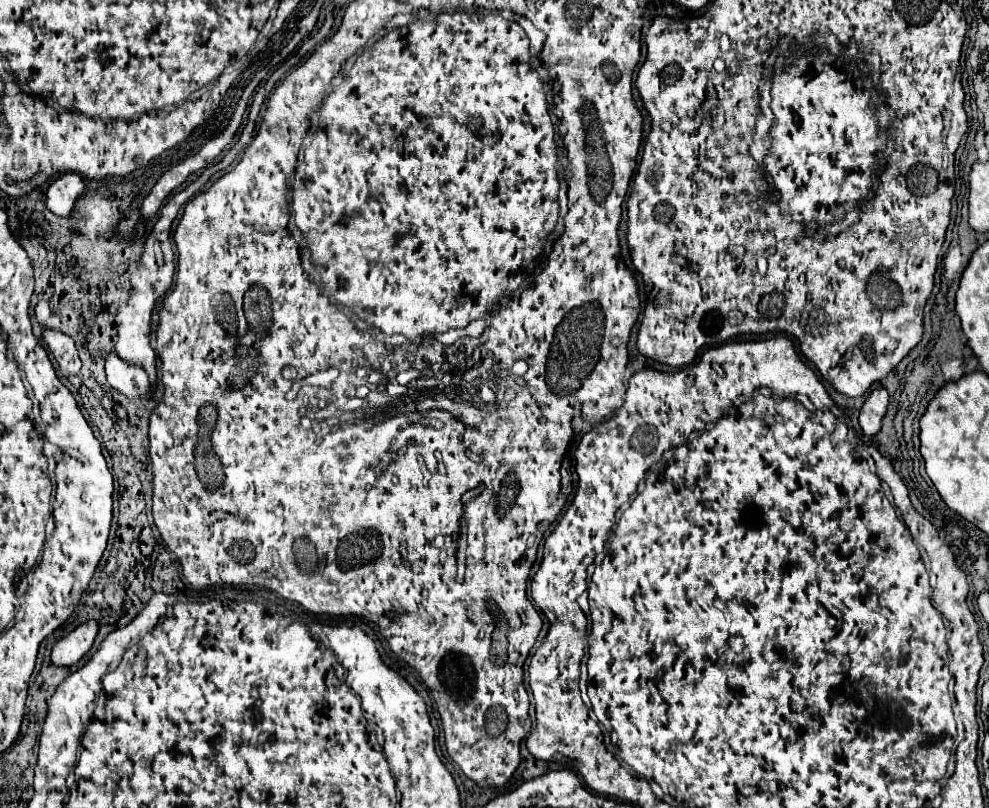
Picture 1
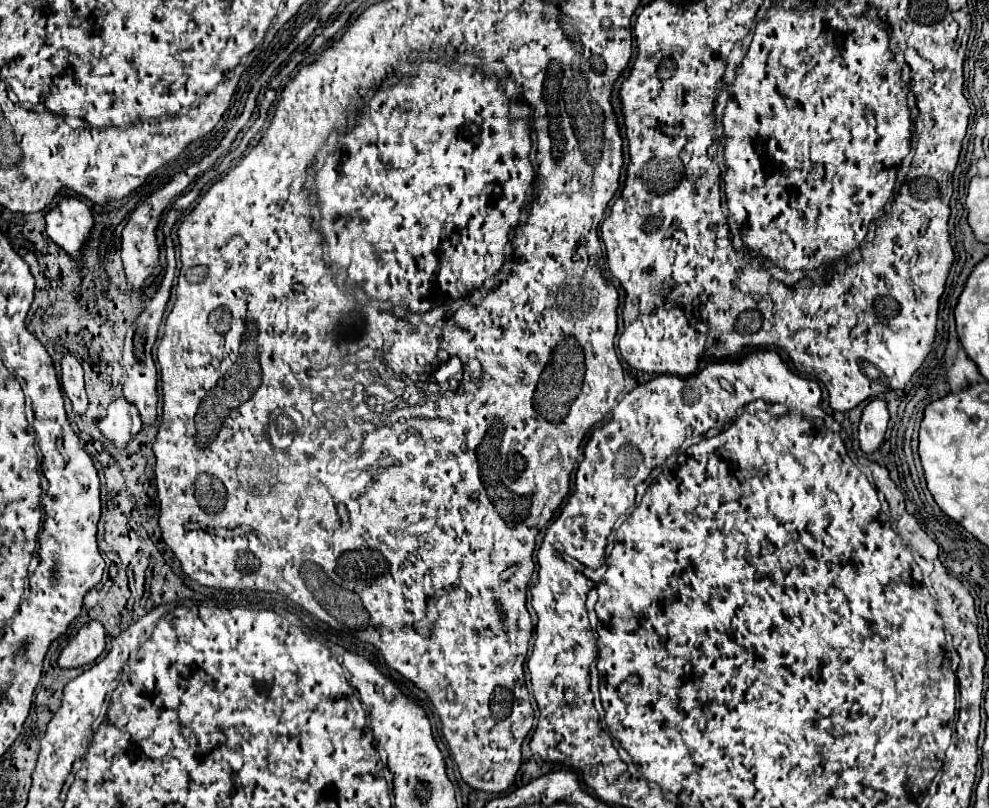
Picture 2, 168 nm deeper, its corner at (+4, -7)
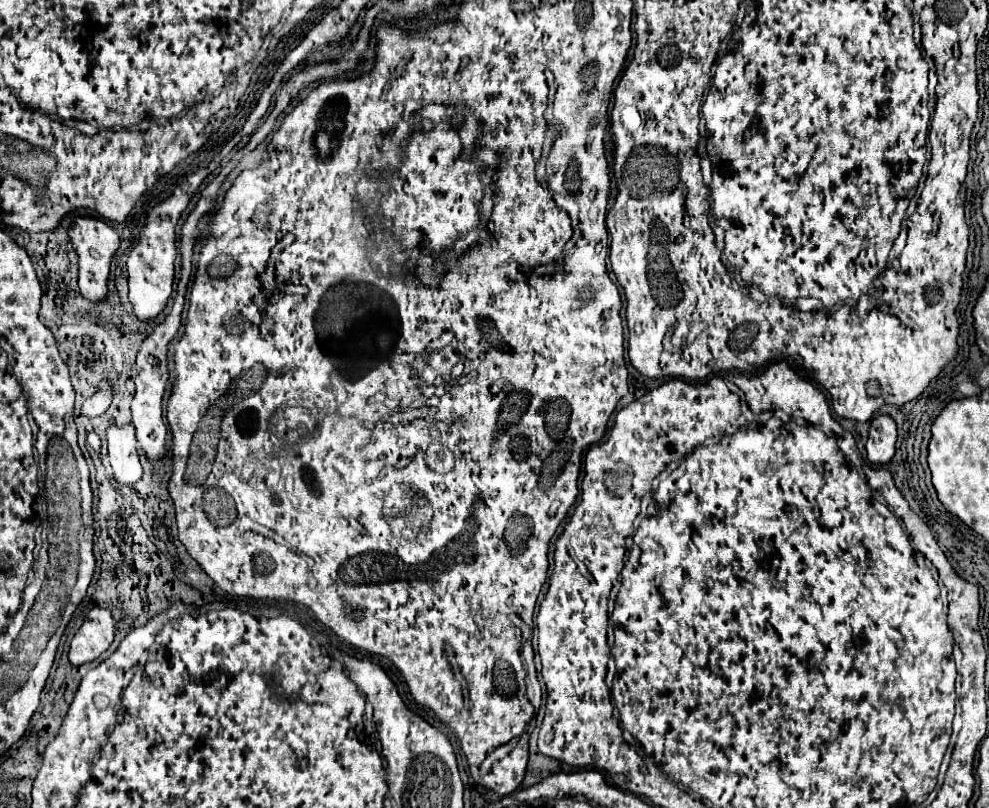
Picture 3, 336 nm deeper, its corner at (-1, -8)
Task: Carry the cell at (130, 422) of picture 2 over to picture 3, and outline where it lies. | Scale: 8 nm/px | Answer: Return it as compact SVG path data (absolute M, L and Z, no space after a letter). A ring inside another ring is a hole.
M109 427L107 431L109 441L109 459L113 467L113 481L119 485L129 485L141 479L141 463L137 455L137 441L135 441L135 427Z

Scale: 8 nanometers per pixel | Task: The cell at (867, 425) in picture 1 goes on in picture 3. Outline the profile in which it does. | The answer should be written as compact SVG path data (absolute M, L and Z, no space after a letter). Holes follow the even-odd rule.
M879 415L871 421L867 439L867 457L873 465L887 465L895 455L897 427L889 415Z

